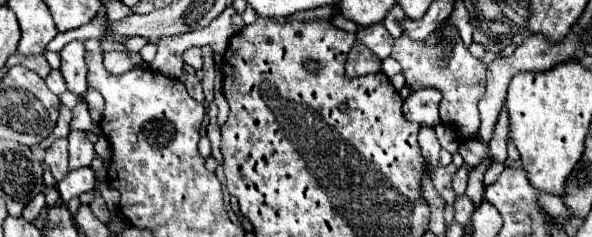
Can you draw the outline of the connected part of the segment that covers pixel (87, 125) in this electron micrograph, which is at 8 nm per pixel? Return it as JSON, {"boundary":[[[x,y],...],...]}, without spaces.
{"boundary":[[[80,99],[80,105],[72,109],[72,113],[74,113],[74,119],[70,123],[70,131],[92,131],[96,135],[99,134],[98,125],[90,119],[88,107],[86,107],[86,103],[82,99]]]}

